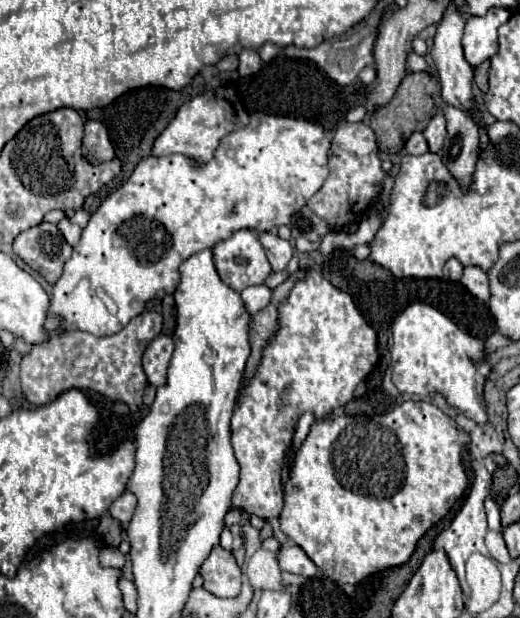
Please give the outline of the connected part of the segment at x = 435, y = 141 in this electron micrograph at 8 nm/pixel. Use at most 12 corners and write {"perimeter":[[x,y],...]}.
{"perimeter":[[435,114],[423,130],[429,152],[439,152],[445,140],[445,118]]}

